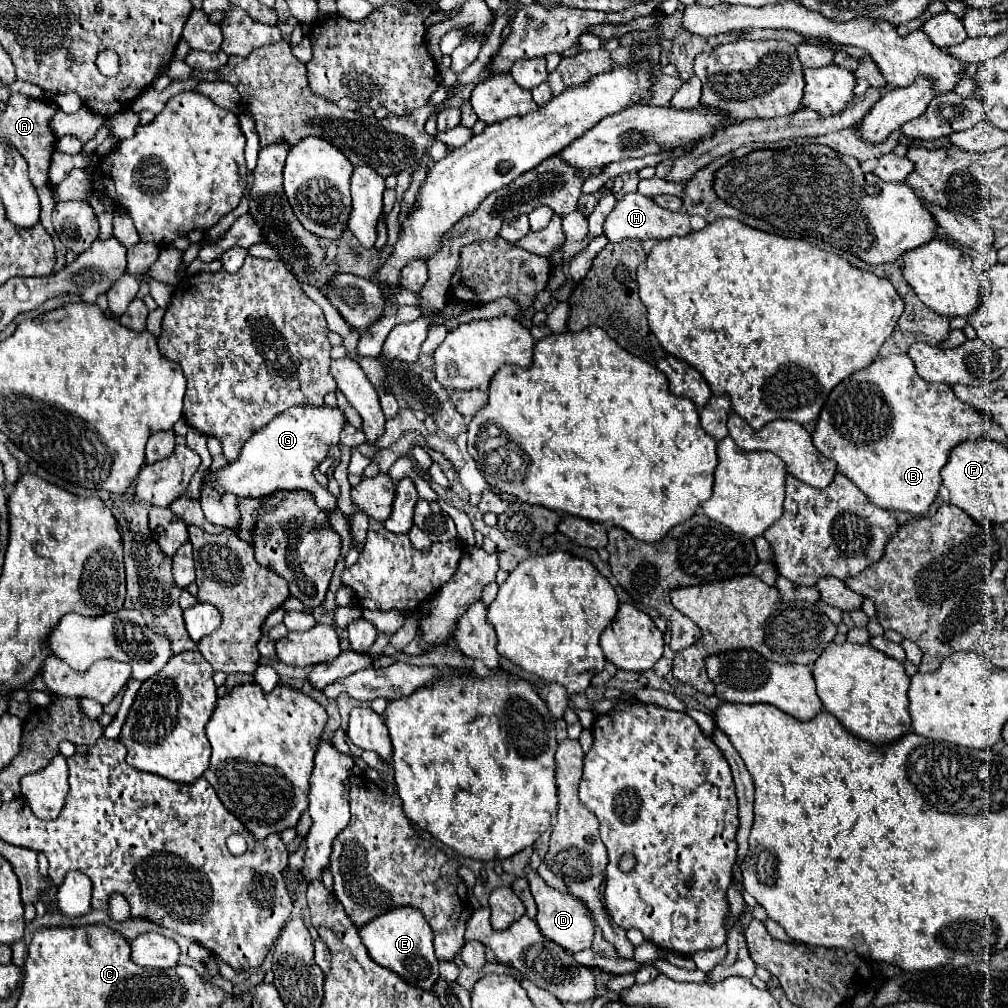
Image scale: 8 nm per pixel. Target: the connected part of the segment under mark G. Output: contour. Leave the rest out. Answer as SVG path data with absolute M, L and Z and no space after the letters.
M299 405L283 411L259 433L255 433L241 449L235 463L227 463L221 471L213 473L219 491L233 493L237 497L263 497L279 489L305 489L315 497L315 503L323 511L331 511L337 499L321 489L313 477L313 471L327 459L329 451L339 443L339 433L347 425L347 417L339 407L311 407Z

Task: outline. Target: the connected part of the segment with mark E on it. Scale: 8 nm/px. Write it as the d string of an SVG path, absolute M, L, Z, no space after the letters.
M401 907L387 911L379 915L377 919L369 921L359 929L359 935L363 939L363 945L367 947L367 953L375 963L381 967L387 967L395 971L399 977L403 977L407 983L421 987L421 989L431 989L433 983L439 979L439 967L437 967L437 957L433 949L433 935L431 927L421 915L419 909L413 907Z

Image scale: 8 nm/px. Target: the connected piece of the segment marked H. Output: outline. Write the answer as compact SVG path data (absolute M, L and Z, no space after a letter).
M627 193L623 195L615 209L605 217L603 223L603 235L609 239L609 243L619 243L623 239L669 239L673 235L687 235L689 229L689 215L687 213L671 213L667 209L661 209L653 203L653 199L643 197L639 193Z

